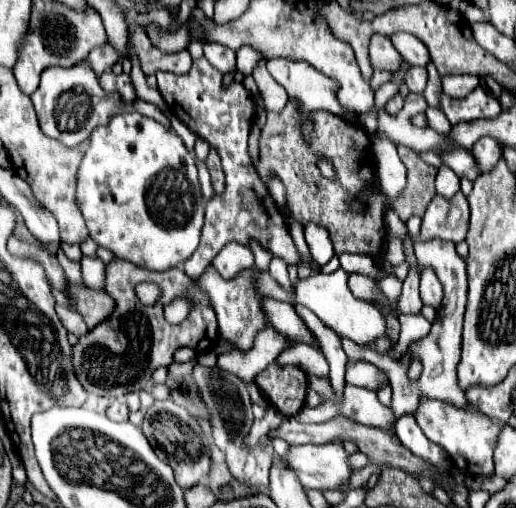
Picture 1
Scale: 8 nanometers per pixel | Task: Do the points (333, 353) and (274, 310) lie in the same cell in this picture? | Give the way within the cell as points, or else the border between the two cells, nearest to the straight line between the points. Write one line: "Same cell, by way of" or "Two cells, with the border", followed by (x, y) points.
Two cells, with the border (293, 305), (296, 313), (305, 321), (306, 325), (310, 329), (310, 332), (312, 332), (313, 337), (315, 338), (315, 341), (319, 344), (320, 349)

